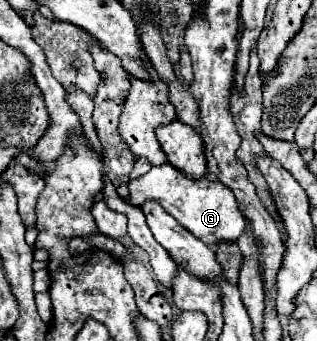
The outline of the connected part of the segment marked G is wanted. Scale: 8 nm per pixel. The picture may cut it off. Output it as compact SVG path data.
M162 164L154 166L148 174L130 180L128 182L128 201L122 198L124 202L134 206L140 206L146 200L156 200L164 206L164 210L176 218L176 222L190 230L198 240L202 240L206 246L216 246L218 242L234 242L240 238L244 232L246 220L242 218L234 194L222 186L220 182L210 182L208 178L202 180L190 180L176 168Z

